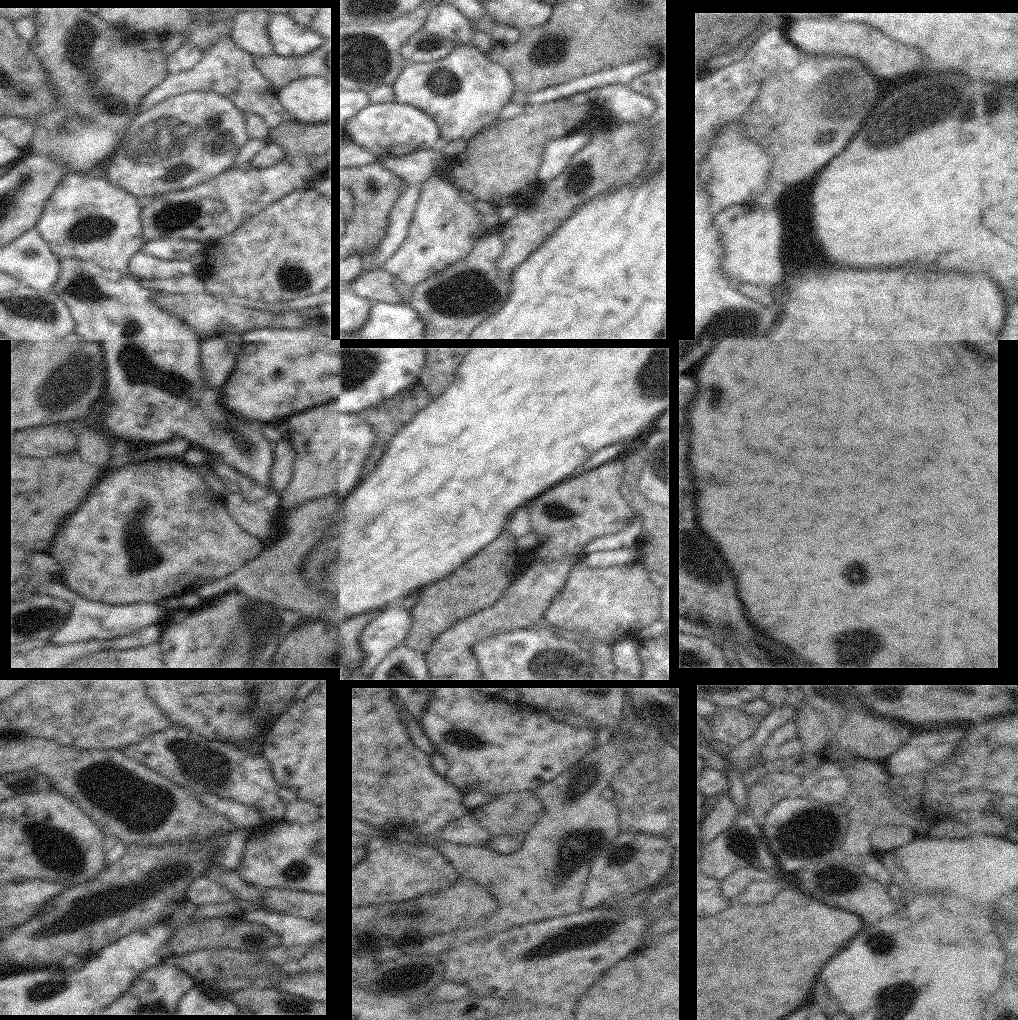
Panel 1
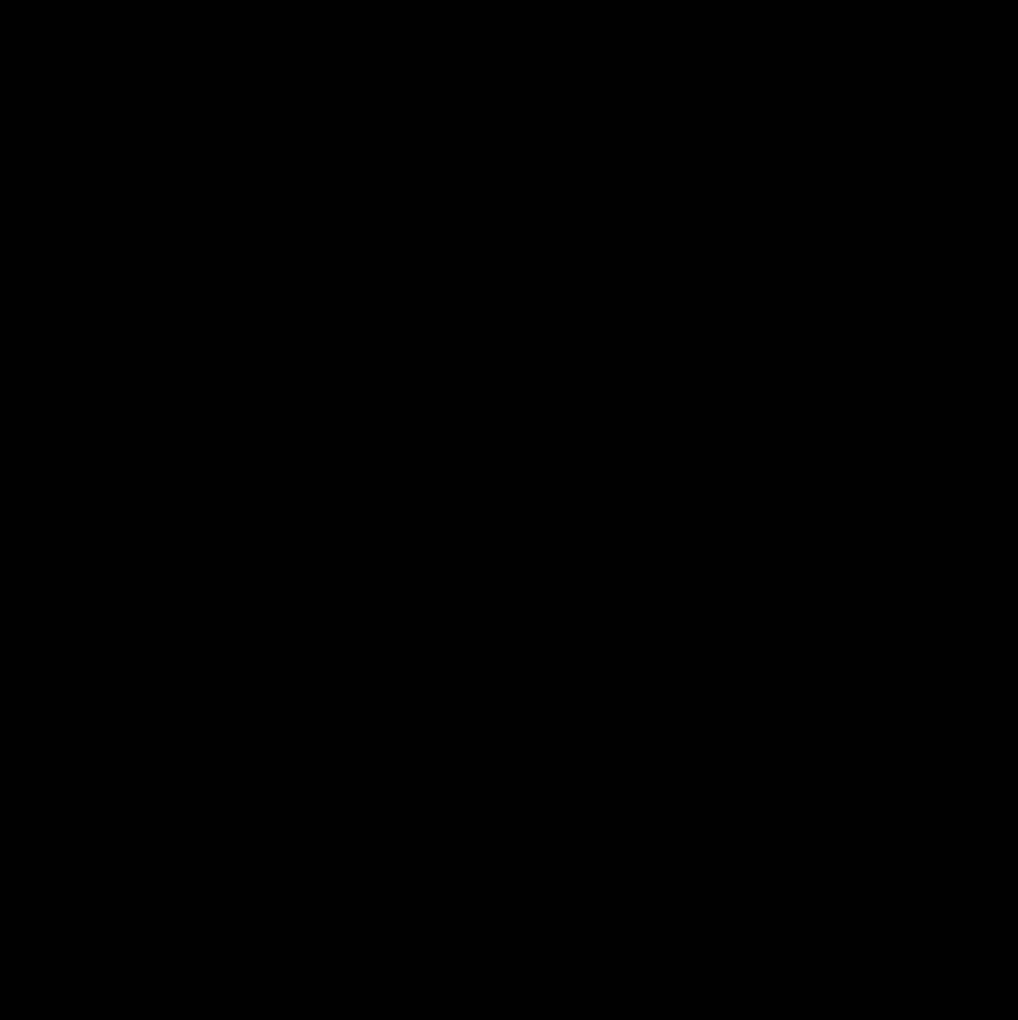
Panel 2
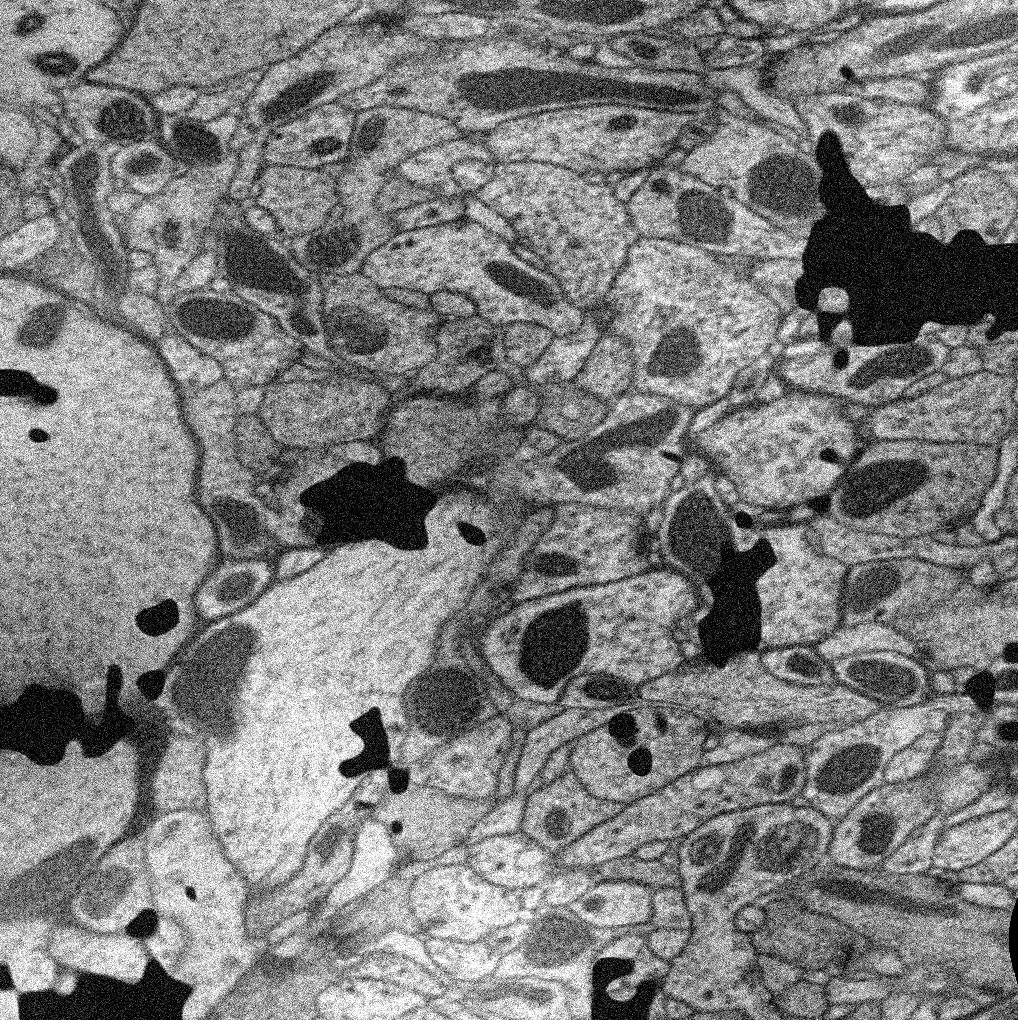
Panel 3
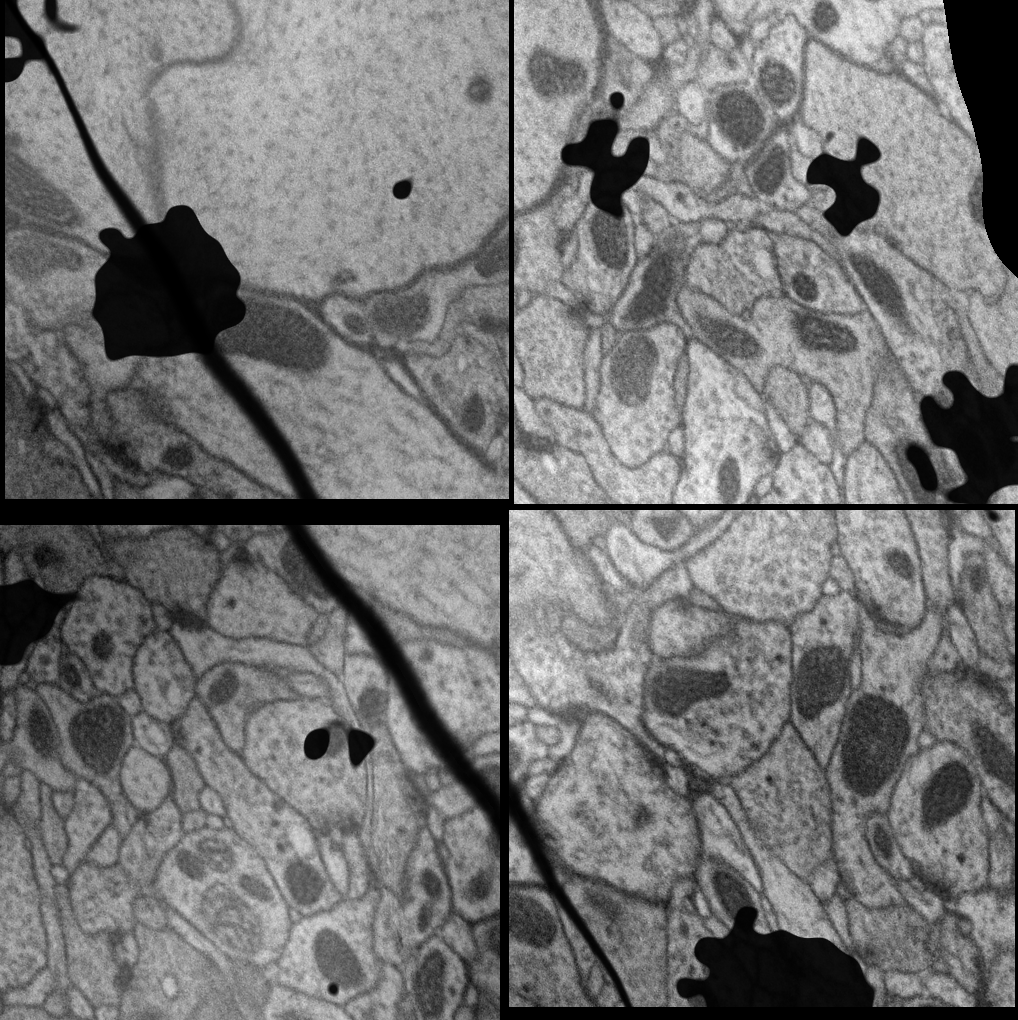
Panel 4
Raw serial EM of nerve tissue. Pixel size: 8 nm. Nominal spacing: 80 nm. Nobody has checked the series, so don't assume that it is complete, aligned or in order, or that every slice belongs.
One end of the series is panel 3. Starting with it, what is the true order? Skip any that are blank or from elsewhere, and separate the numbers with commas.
3, 4, 1

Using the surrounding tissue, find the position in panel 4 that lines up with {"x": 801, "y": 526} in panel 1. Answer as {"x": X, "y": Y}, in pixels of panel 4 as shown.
{"x": 444, "y": 163}

